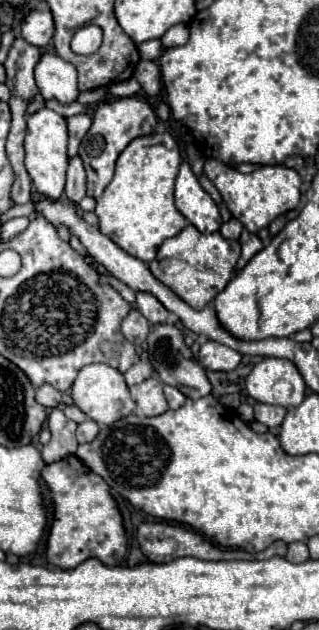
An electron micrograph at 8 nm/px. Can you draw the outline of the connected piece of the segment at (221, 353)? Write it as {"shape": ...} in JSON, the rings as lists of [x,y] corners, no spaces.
{"shape":[[[208,340],[206,344],[202,344],[200,352],[198,352],[198,360],[204,368],[208,370],[234,370],[240,364],[242,354],[232,350],[230,346],[224,346],[220,342]]]}

